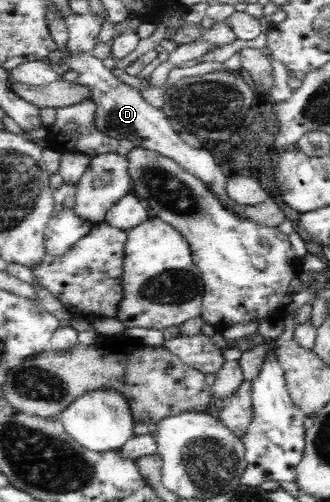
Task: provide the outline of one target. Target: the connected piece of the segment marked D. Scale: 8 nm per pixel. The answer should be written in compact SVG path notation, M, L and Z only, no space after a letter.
M68 51L68 55L70 69L79 73L79 77L75 79L75 85L87 86L91 90L91 99L96 104L94 124L101 134L119 142L124 139L129 140L135 147L155 151L174 159L180 166L183 166L183 169L197 176L208 188L211 188L218 199L224 202L226 209L245 217L243 207L231 202L231 199L226 196L225 182L228 177L223 174L221 166L217 164L211 151L204 148L194 149L191 145L184 143L179 133L172 129L170 119L165 116L165 113L149 105L137 89L123 83L122 78L117 78L110 69L103 65L103 60L93 57L90 52L74 55Z

